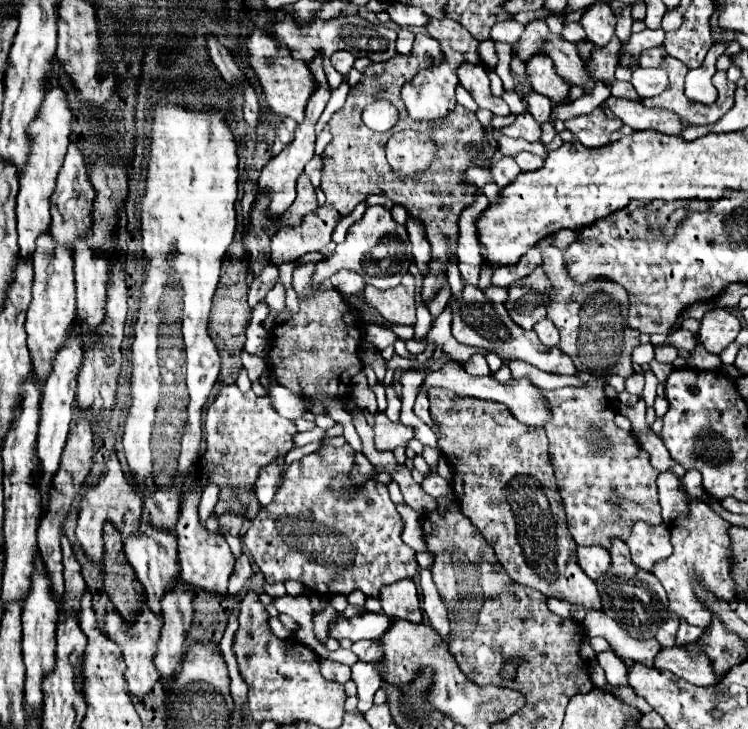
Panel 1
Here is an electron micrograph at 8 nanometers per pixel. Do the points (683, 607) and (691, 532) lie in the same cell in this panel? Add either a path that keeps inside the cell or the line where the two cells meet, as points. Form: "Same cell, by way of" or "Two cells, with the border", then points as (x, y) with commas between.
Same cell, by way of (679, 572)

